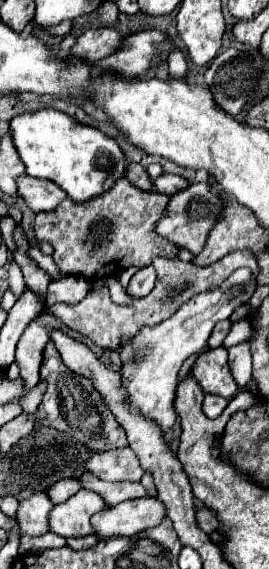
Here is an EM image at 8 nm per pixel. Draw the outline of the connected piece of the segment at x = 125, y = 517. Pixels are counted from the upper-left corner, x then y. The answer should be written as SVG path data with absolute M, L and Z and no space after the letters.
M157 498L127 500L93 514L91 524L99 540L113 536L135 536L151 526L157 526L165 516L165 506Z

